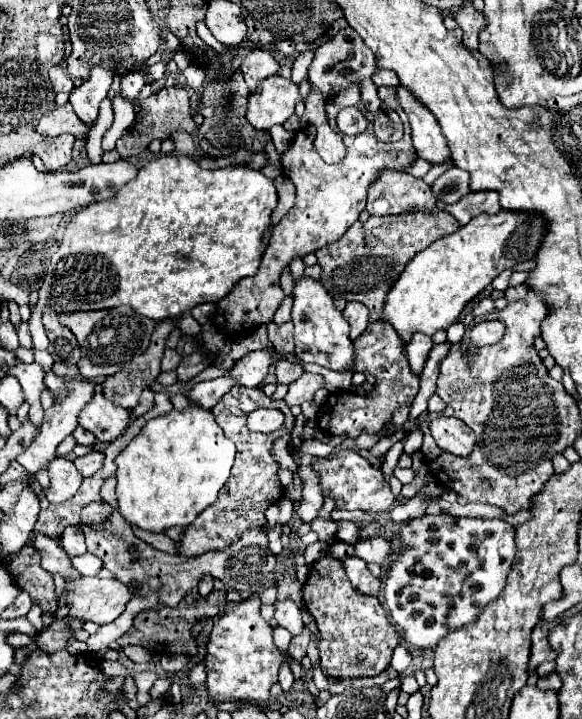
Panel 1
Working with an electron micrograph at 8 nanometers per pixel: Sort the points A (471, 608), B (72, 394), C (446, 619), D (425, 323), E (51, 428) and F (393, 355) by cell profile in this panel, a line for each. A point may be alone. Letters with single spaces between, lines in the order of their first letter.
A C
B E
D
F

